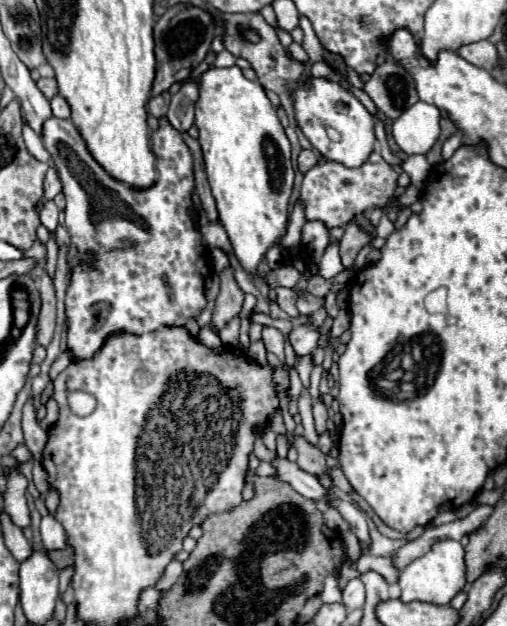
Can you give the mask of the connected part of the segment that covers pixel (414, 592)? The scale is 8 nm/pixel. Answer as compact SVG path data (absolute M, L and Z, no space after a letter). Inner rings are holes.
M438 541L434 549L430 549L424 557L412 561L398 579L402 589L402 601L426 601L434 605L448 605L456 593L460 593L466 585L466 563L464 563L464 547L458 541Z

